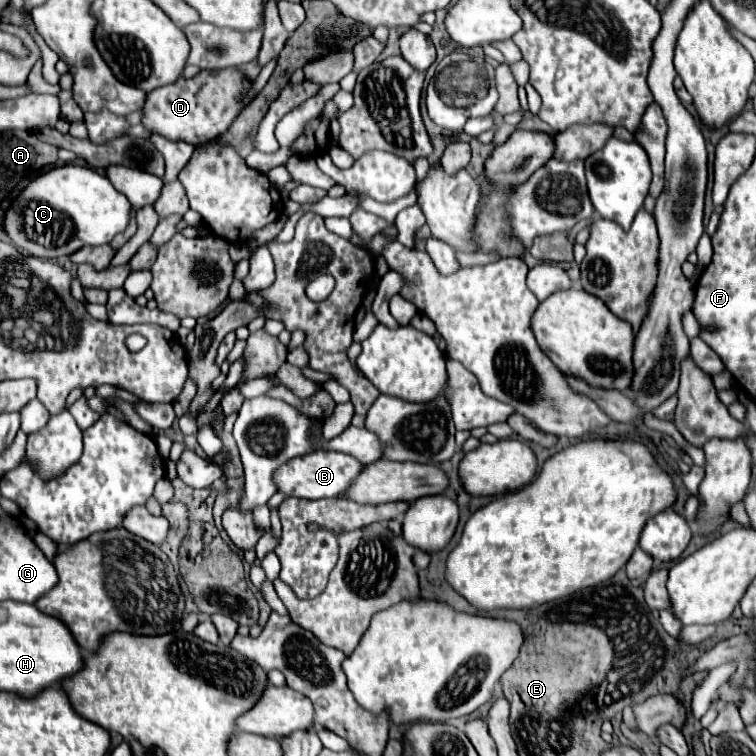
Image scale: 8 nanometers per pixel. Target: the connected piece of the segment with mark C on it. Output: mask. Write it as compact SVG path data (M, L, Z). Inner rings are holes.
M68 163L34 177L4 211L2 229L12 245L28 257L58 259L72 255L84 245L110 243L128 225L130 203L110 181L90 167Z

